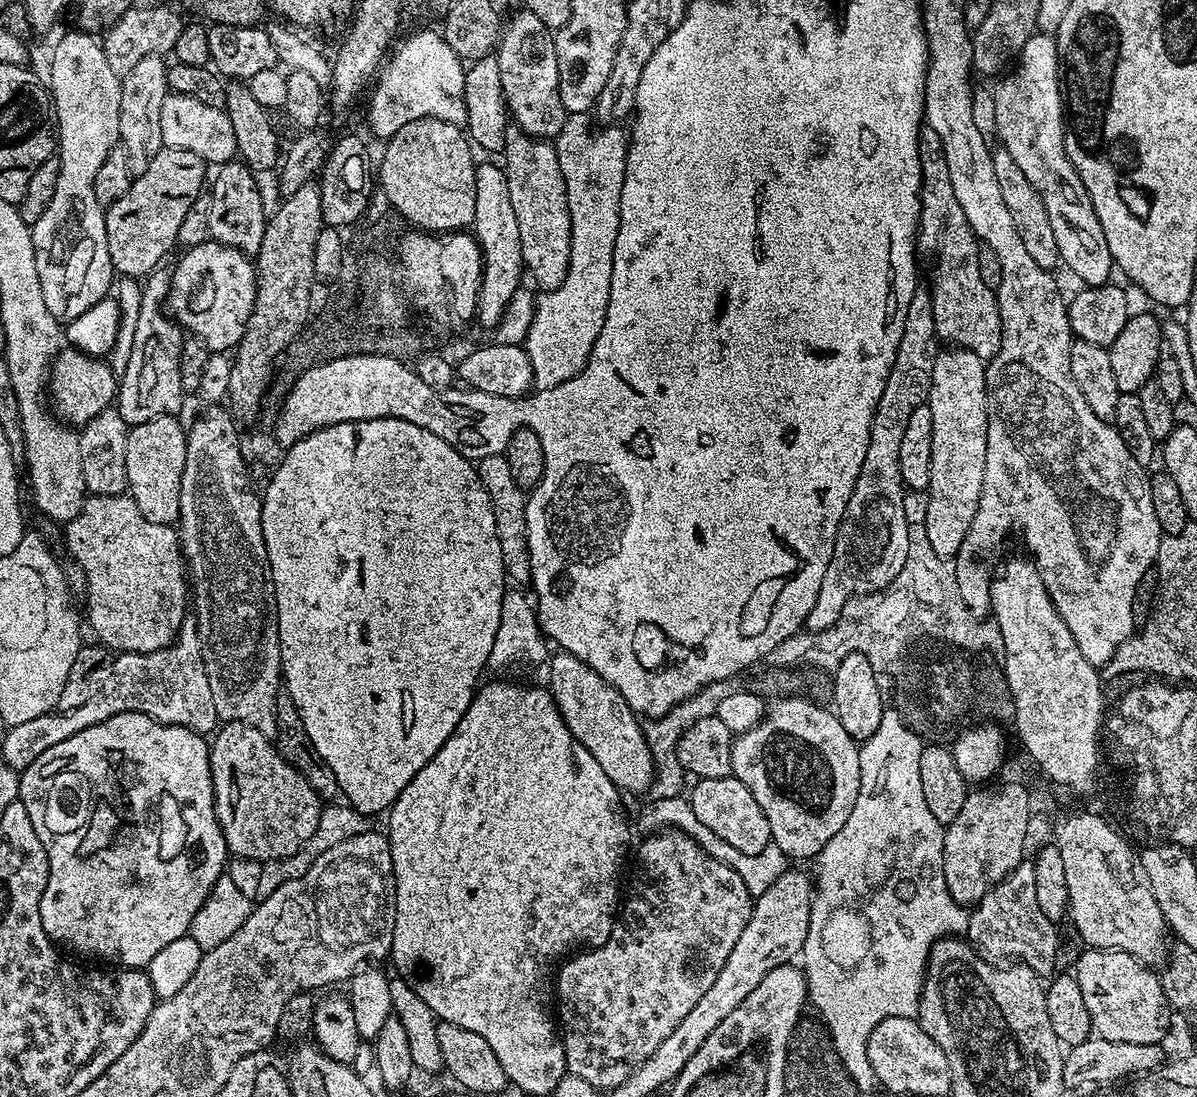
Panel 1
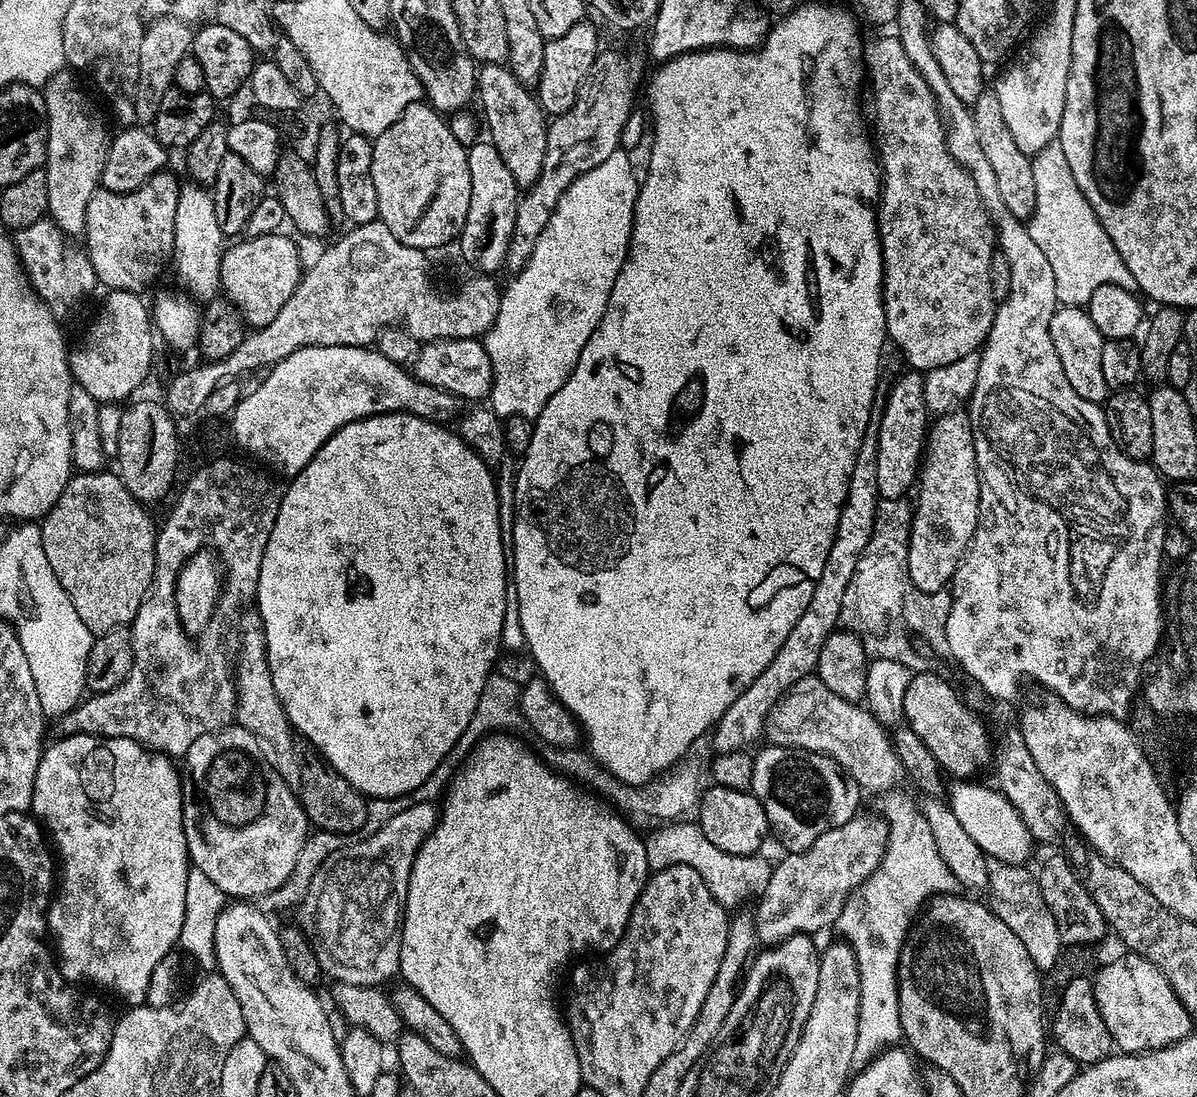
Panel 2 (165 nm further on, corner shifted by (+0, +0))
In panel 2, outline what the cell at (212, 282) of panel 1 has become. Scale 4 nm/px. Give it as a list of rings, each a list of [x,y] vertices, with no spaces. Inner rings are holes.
[[[271,232],[265,236],[248,236],[236,242],[241,242],[241,244],[236,244],[233,248],[231,245],[222,258],[220,287],[223,295],[236,305],[245,325],[251,326],[256,330],[272,323],[282,306],[286,306],[287,300],[294,294],[295,288],[301,284],[302,266],[300,268],[300,252],[296,249],[295,242],[284,235],[280,232]]]

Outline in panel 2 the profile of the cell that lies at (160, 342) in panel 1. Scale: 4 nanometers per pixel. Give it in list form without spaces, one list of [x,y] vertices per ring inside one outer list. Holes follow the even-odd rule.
[[[199,182],[181,183],[178,210],[174,214],[174,246],[171,263],[174,268],[176,264],[177,278],[182,283],[188,284],[187,291],[197,301],[207,302],[221,291],[220,267],[225,251],[226,237],[222,226],[218,226],[218,214],[214,208],[211,191]]]

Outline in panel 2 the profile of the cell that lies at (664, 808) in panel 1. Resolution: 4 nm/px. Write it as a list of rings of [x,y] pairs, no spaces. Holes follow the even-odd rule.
[[[675,821],[658,827],[649,837],[645,837],[644,849],[646,850],[649,869],[656,871],[665,869],[666,866],[686,865],[698,871],[702,878],[706,878],[706,886],[723,908],[735,909],[735,904],[743,902],[747,896],[763,893],[768,880],[772,876],[773,865],[768,864],[764,854],[754,856],[735,856],[728,858],[726,850],[718,850],[710,838],[703,834],[699,823]]]

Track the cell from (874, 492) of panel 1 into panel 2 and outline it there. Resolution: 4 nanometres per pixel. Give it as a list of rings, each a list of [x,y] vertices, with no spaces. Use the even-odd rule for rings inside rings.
[[[872,450],[861,451],[856,458],[856,469],[852,471],[856,485],[851,489],[850,499],[840,515],[840,529],[836,531],[836,542],[832,546],[832,554],[828,564],[822,570],[822,578],[814,586],[814,594],[810,598],[810,606],[802,610],[802,618],[794,622],[794,630],[790,630],[786,642],[782,642],[782,650],[774,654],[774,662],[758,674],[754,682],[750,682],[738,699],[722,714],[710,736],[710,748],[713,753],[743,752],[751,749],[756,739],[764,736],[766,718],[770,710],[784,695],[802,678],[813,675],[820,657],[822,646],[830,633],[837,631],[841,623],[841,608],[844,604],[844,591],[855,573],[855,566],[862,558],[867,544],[871,540],[876,521],[878,493],[876,490],[876,454]]]

